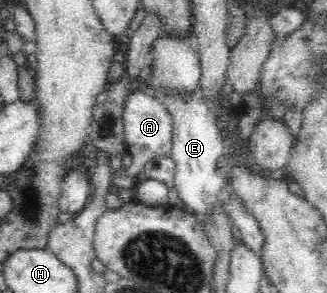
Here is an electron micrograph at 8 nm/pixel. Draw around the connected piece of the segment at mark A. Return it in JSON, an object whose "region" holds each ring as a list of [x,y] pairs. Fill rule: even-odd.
{"region":[[[134,91],[127,95],[121,111],[122,126],[127,152],[132,159],[126,175],[139,179],[146,163],[153,158],[167,157],[172,152],[173,118],[164,106],[163,100],[147,94],[147,91]]]}

